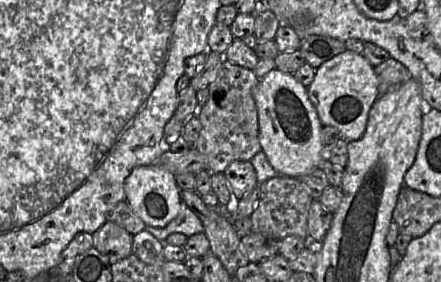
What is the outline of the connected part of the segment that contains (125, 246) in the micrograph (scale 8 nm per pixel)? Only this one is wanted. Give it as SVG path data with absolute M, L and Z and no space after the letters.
M112 221L93 233L94 248L106 255L114 264L132 253L133 235Z

